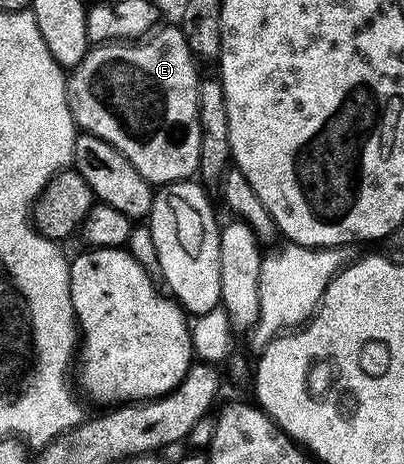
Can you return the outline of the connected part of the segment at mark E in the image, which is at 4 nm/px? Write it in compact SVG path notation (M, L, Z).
M171 25L171 27L160 26L150 35L145 35L138 41L116 41L92 46L86 57L81 61L81 65L70 68L67 75L67 100L69 101L69 109L75 118L76 128L80 132L93 137L101 137L106 143L113 145L113 149L121 152L131 162L133 169L137 169L137 173L141 173L141 177L145 177L145 181L149 184L180 183L183 179L191 179L199 170L199 154L201 153L201 129L199 128L199 81L201 72L195 66L197 66L197 60L192 55L182 31L175 25Z

